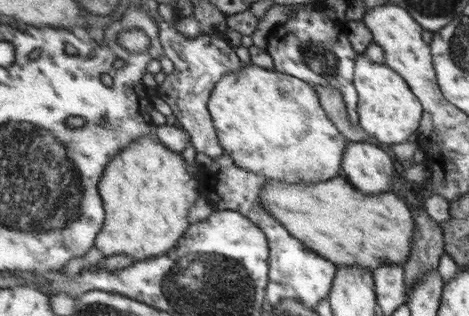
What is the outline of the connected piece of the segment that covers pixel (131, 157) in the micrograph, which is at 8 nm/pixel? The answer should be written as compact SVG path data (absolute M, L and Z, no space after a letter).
M154 133L141 136L123 148L109 164L101 181L101 193L105 199L106 223L97 237L96 246L106 256L128 255L135 261L146 260L171 252L185 235L191 223L187 221L189 209L199 199L199 176L191 177L184 156L161 143Z

